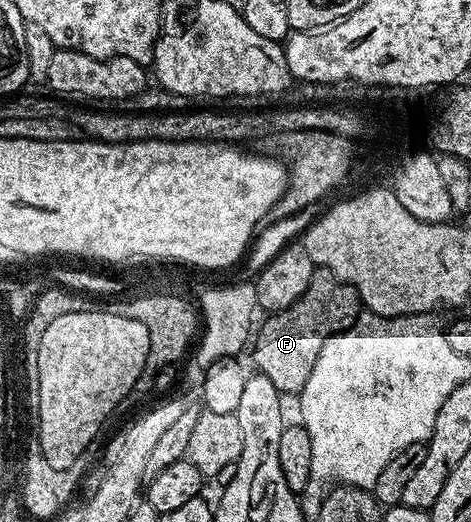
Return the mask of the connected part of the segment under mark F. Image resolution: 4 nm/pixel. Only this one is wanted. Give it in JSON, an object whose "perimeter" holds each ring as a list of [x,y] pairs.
{"perimeter":[[[314,269],[311,284],[307,284],[307,292],[303,292],[303,296],[299,296],[299,300],[295,300],[295,304],[291,304],[285,310],[270,313],[266,317],[269,319],[261,327],[256,327],[257,347],[253,350],[253,362],[257,365],[256,373],[267,376],[267,380],[271,380],[271,384],[281,391],[282,395],[300,395],[307,384],[307,376],[311,376],[311,368],[315,368],[315,360],[319,360],[319,348],[323,348],[323,344],[331,336],[354,329],[358,325],[357,317],[360,314],[363,314],[363,303],[354,286],[347,284],[342,278],[335,277],[329,270]]]}

